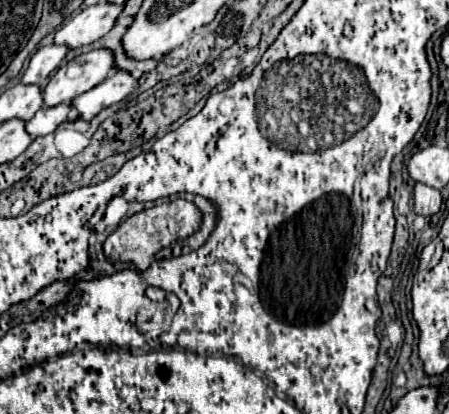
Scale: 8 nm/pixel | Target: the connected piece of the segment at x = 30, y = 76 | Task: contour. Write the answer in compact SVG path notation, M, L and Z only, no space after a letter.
M46 45L46 47L40 47L32 59L30 59L30 65L22 77L22 83L42 83L54 69L58 69L58 65L62 63L62 59L66 57L70 49L66 45Z

